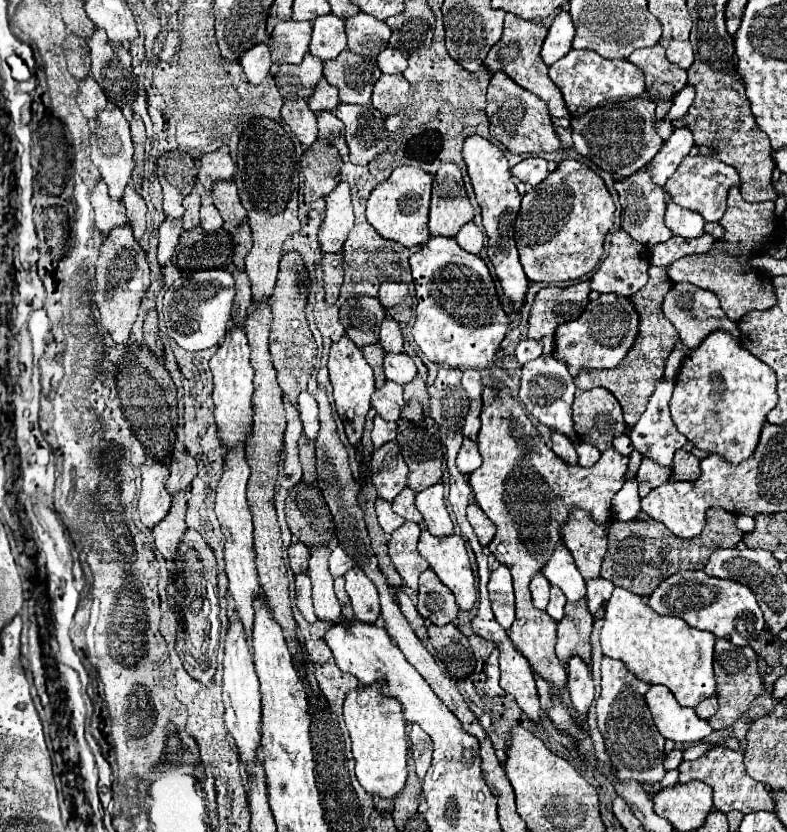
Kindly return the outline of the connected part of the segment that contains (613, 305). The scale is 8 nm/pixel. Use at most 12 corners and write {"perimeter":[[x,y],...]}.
{"perimeter":[[600,294],[556,330],[570,374],[616,368],[634,344],[630,298]]}

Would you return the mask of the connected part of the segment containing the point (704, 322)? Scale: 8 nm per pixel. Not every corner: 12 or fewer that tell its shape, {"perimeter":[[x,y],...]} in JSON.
{"perimeter":[[686,282],[662,302],[680,340],[696,348],[710,332],[740,338],[718,298]]}

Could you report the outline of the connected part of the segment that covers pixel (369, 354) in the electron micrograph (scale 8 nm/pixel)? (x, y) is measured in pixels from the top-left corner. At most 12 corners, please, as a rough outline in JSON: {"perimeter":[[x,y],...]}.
{"perimeter":[[368,344],[362,348],[366,362],[374,370],[376,388],[386,378],[382,370],[384,350],[380,344]]}

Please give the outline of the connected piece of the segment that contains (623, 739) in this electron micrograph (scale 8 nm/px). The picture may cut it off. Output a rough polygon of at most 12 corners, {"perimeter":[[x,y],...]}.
{"perimeter":[[602,660],[598,728],[620,780],[660,782],[664,736],[618,660]]}

